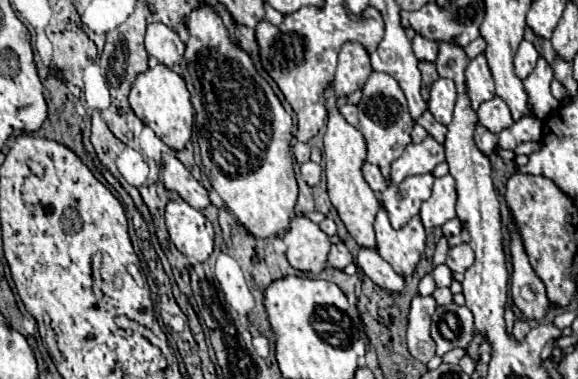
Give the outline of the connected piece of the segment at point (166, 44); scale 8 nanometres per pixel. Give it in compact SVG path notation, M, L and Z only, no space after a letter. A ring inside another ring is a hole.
M162 23L148 25L144 45L148 55L166 67L180 65L180 59L184 57L184 43L180 41L178 33Z

